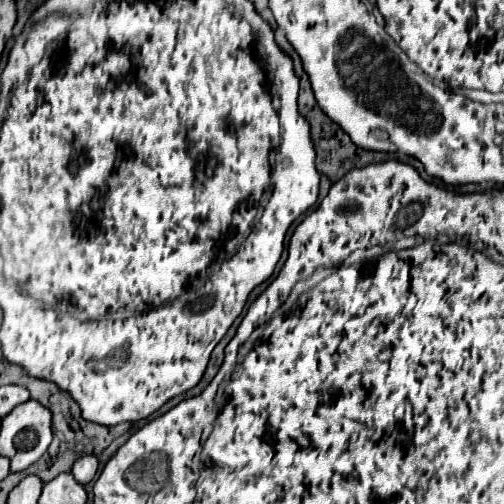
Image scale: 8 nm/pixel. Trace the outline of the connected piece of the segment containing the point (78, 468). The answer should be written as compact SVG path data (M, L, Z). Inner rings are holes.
M80 456L72 466L72 476L80 484L88 484L96 472L98 472L98 458L96 456Z

